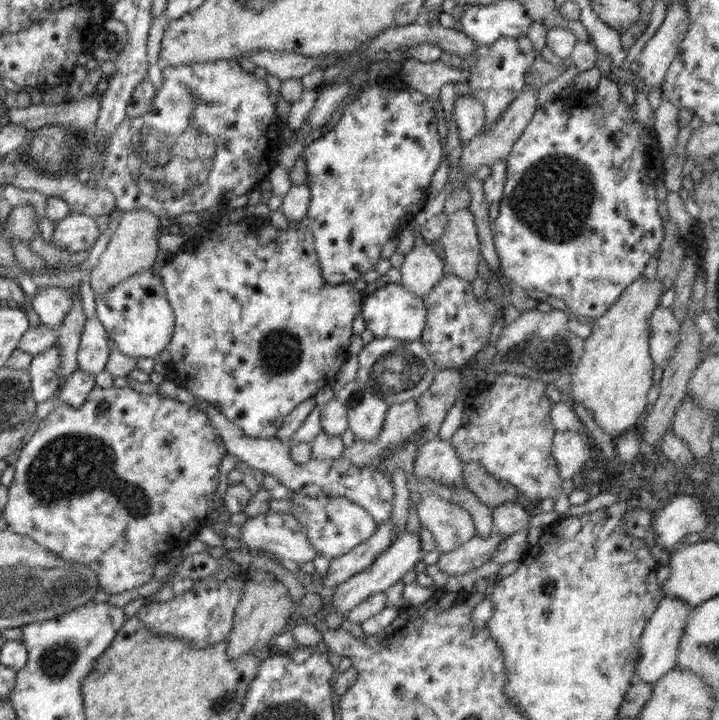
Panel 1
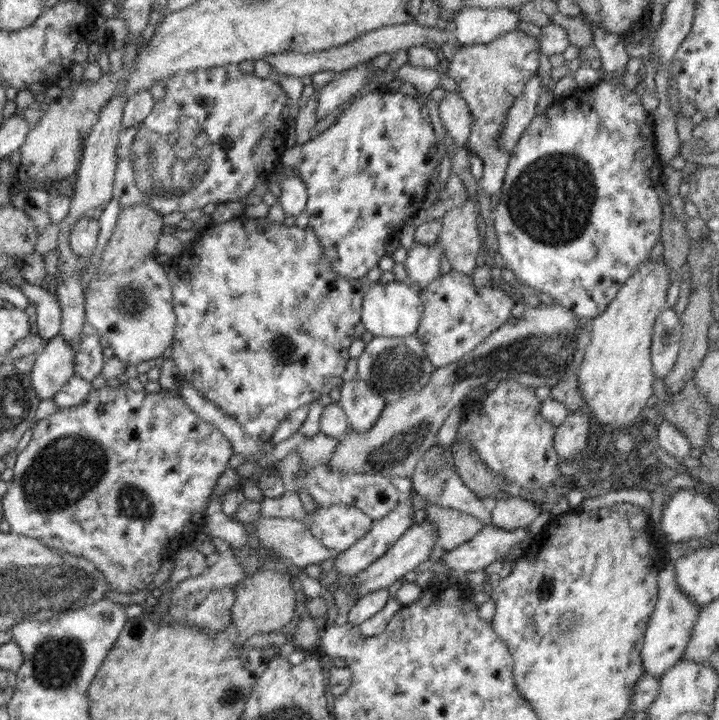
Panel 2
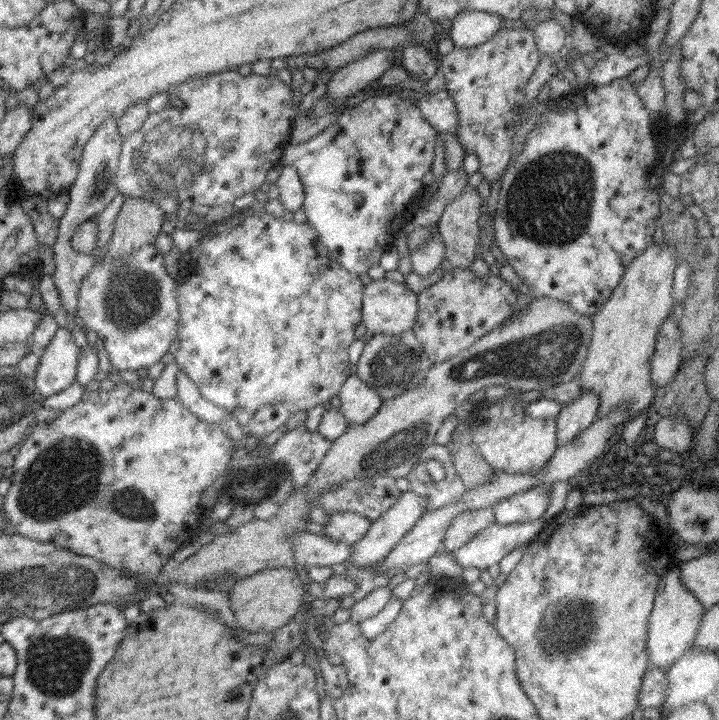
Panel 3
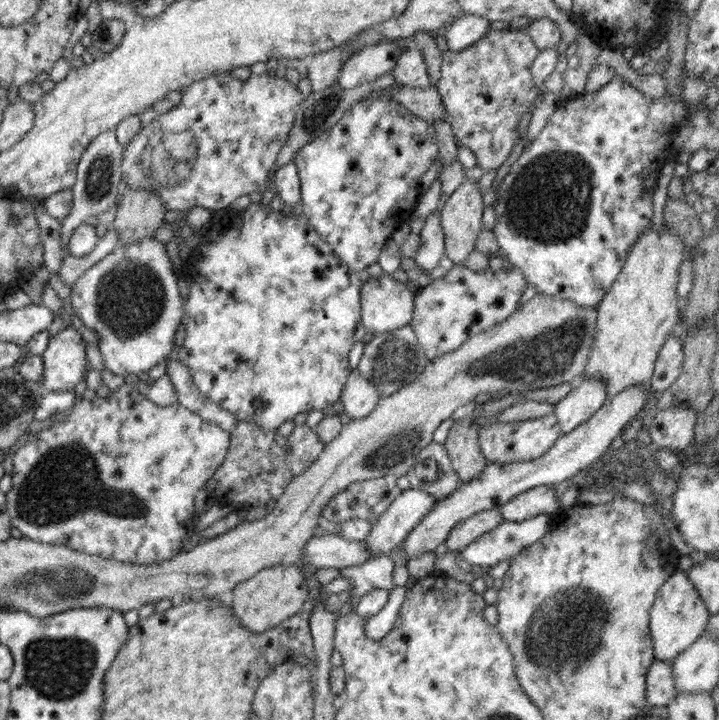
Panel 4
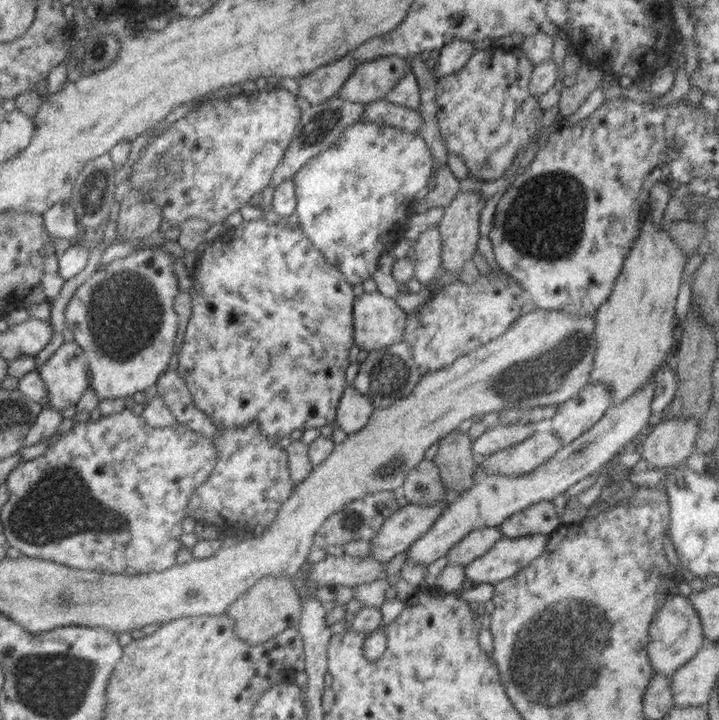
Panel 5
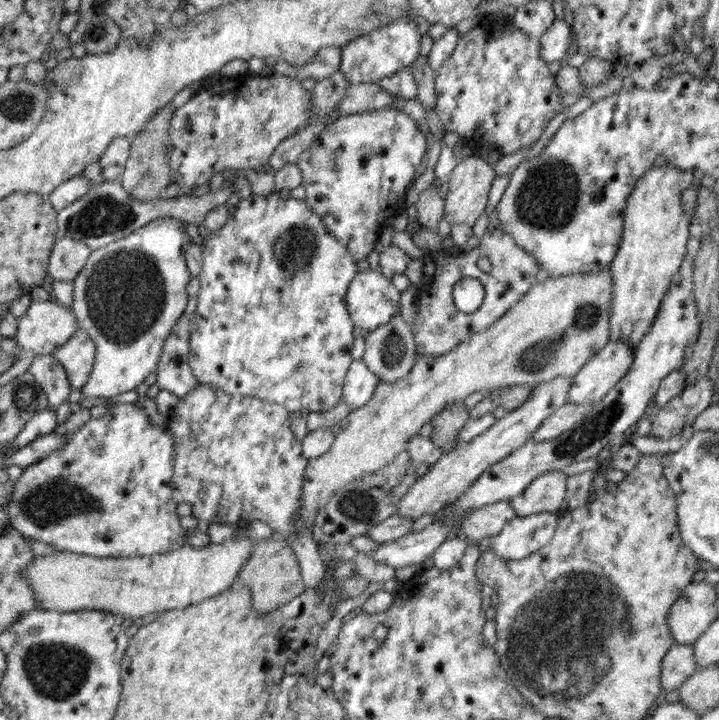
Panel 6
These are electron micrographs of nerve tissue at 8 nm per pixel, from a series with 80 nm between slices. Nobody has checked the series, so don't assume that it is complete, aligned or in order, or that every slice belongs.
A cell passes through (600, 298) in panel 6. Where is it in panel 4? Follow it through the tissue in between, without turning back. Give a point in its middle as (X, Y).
(546, 343)

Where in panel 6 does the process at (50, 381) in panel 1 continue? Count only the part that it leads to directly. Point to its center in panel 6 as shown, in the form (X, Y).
(77, 357)

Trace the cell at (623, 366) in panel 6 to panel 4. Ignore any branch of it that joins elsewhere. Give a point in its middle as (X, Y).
(589, 394)

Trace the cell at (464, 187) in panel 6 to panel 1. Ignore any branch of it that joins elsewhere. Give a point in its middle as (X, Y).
(461, 242)

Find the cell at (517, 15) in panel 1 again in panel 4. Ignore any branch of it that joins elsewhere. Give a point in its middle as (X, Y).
(468, 30)

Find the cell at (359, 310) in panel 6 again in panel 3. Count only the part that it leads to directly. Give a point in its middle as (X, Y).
(390, 308)

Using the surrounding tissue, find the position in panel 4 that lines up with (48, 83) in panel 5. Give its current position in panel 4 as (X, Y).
(51, 67)

